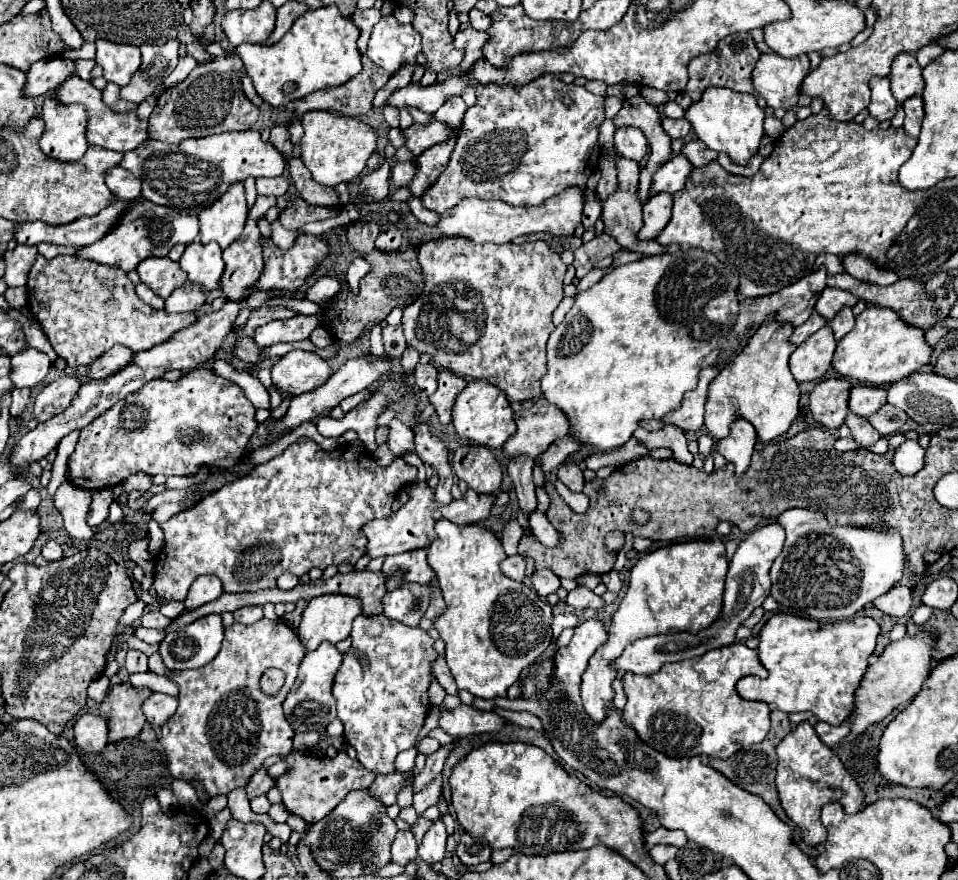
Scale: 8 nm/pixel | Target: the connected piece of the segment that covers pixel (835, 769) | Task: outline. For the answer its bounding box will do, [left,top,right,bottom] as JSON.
[776,722,864,846]

